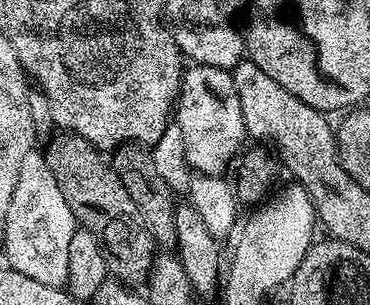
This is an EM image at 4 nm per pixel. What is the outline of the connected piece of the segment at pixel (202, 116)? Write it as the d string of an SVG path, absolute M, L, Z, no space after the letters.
M192 64L184 72L179 88L177 124L184 135L185 155L191 169L195 173L214 177L226 174L227 164L236 160L237 154L244 148L243 141L245 142L247 137L234 72L221 67Z

